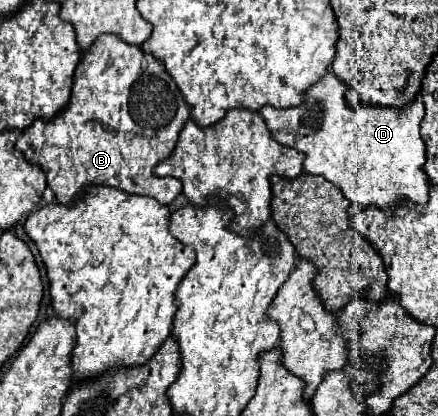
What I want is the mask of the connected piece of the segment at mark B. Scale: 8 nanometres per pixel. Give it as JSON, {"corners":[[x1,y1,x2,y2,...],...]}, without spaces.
{"corners":[[100,35,76,67,68,107,52,121,36,121,32,127,24,129,16,141,16,149,24,153,26,161,38,165,46,173,48,187,62,205,76,203,88,185,112,185,126,193,148,195,162,205,170,205,182,193,182,183,168,177,156,177,152,171,160,161,172,155,178,135,188,119,190,111,182,93,152,55,144,53,136,45,124,43,116,35]]}

